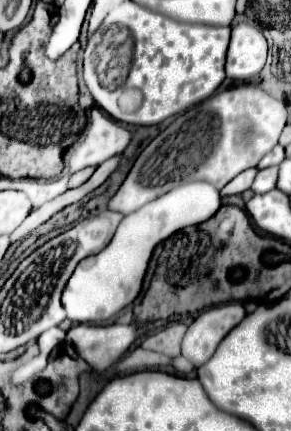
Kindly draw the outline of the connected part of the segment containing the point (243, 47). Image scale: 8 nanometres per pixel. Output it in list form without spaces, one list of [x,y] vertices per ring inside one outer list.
[[[239,23],[231,29],[231,43],[226,55],[225,72],[229,79],[247,81],[263,69],[267,59],[267,41],[263,33],[249,25]]]

